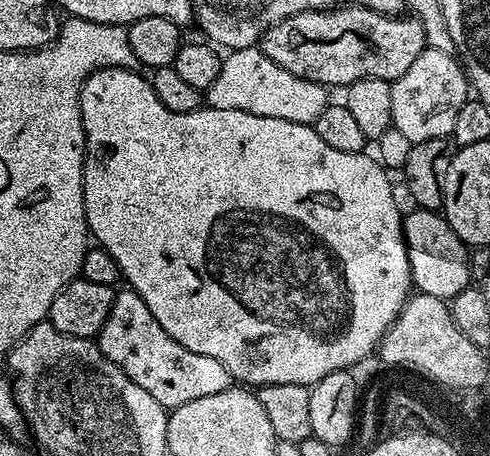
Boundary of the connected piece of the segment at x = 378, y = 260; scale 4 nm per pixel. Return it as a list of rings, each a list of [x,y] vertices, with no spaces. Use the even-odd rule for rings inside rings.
[[[101,68],[90,75],[80,90],[80,114],[82,115],[82,125],[84,126],[84,138],[86,139],[86,161],[82,167],[82,193],[84,194],[84,210],[86,211],[86,227],[89,235],[96,241],[97,247],[108,250],[112,258],[116,258],[116,266],[120,266],[122,271],[122,280],[125,281],[133,292],[140,294],[152,310],[152,318],[168,330],[180,346],[192,350],[201,356],[216,358],[224,370],[239,385],[242,386],[261,386],[263,384],[279,384],[280,382],[296,382],[312,386],[320,382],[320,378],[328,378],[336,370],[345,368],[353,369],[354,364],[358,364],[370,351],[377,349],[381,345],[382,337],[386,331],[394,324],[394,319],[402,313],[402,307],[406,305],[408,297],[412,292],[412,279],[410,272],[409,252],[406,249],[406,240],[402,237],[402,217],[403,209],[398,209],[398,204],[394,201],[394,192],[390,189],[390,180],[387,169],[378,163],[373,155],[366,156],[365,151],[345,152],[344,150],[335,150],[334,147],[328,146],[328,142],[320,139],[320,134],[316,134],[313,126],[308,124],[297,124],[296,122],[284,122],[284,118],[260,118],[260,114],[248,114],[244,110],[216,110],[209,106],[197,108],[194,112],[173,112],[156,98],[156,90],[151,86],[149,79],[141,71],[133,68]]]

